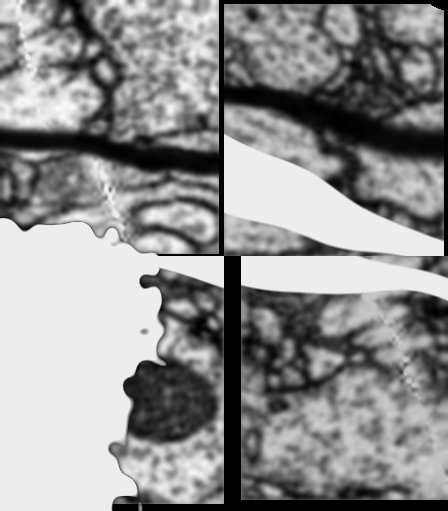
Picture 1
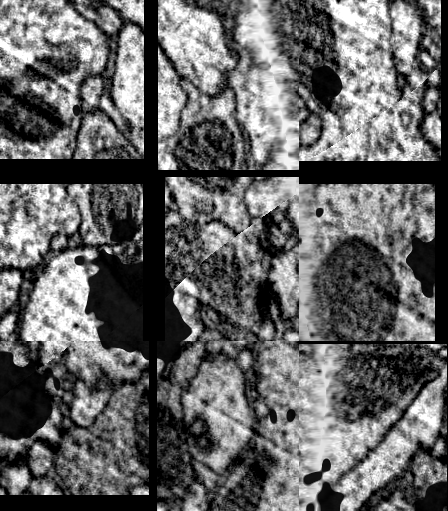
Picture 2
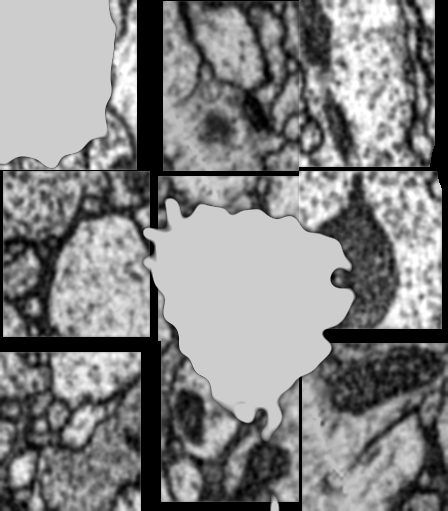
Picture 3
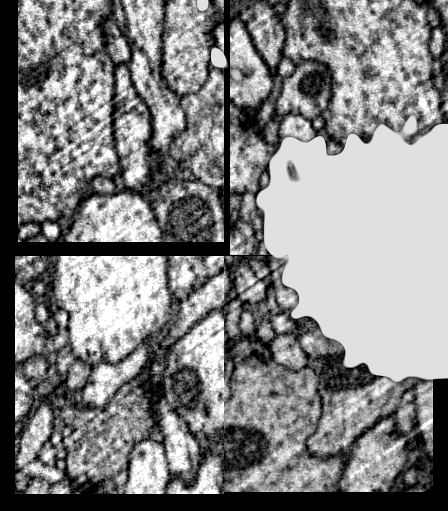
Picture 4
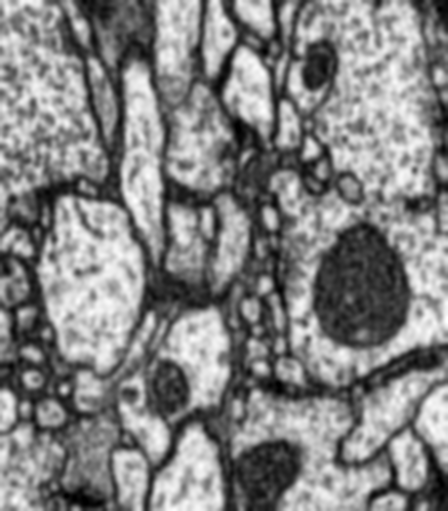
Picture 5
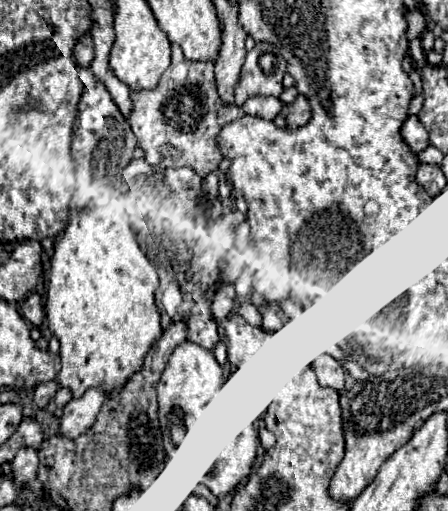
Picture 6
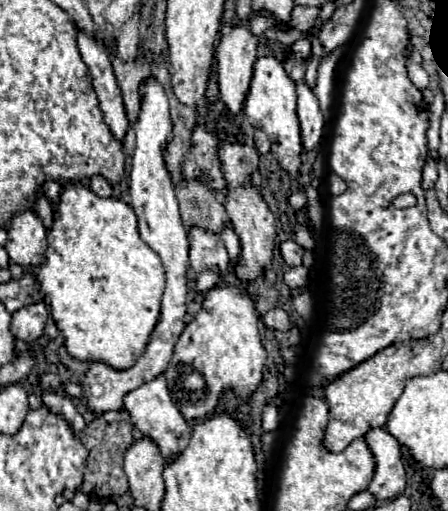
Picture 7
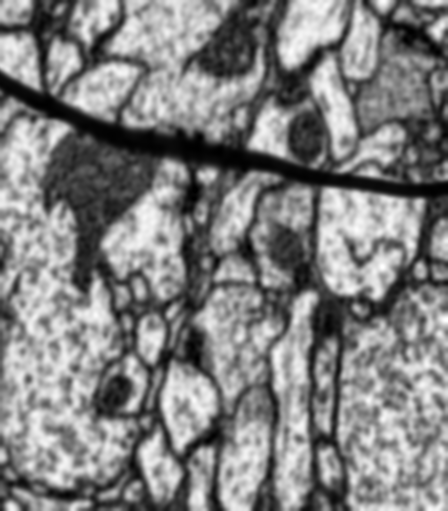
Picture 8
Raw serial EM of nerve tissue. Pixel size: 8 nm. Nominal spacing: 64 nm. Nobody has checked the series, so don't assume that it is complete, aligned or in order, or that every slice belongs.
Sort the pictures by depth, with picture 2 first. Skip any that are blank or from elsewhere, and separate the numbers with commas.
2, 6, 3, 4, 8, 5, 7, 1

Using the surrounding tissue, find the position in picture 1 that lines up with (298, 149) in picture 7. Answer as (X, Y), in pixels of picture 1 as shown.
(342, 326)

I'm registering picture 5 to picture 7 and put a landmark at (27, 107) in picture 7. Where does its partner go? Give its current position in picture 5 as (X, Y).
(17, 104)

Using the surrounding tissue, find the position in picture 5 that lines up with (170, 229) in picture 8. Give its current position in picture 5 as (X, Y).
(289, 229)

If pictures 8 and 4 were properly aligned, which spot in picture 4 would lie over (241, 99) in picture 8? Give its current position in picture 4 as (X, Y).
(224, 406)

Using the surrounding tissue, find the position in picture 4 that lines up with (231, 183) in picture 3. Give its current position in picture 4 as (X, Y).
(235, 184)

